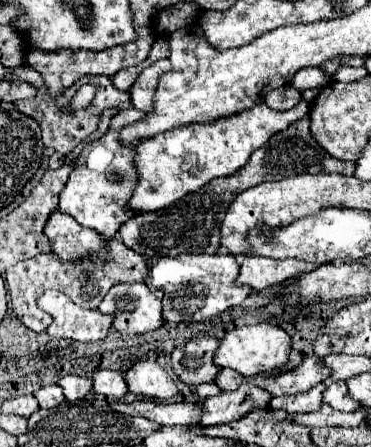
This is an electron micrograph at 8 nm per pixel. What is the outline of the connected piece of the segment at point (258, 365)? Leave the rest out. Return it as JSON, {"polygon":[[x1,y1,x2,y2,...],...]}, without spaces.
{"polygon":[[256,323,256,325,246,325,230,331,218,347,218,353,214,355,214,363,218,367,230,367,244,377,256,377,260,373,272,373,274,369,280,371,290,355,292,341,290,335,278,329,278,325,272,323]]}

